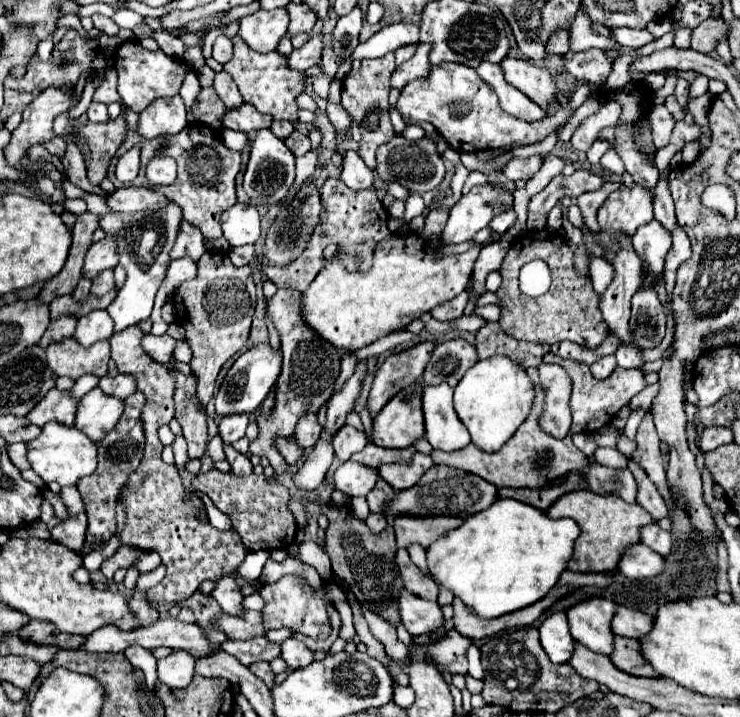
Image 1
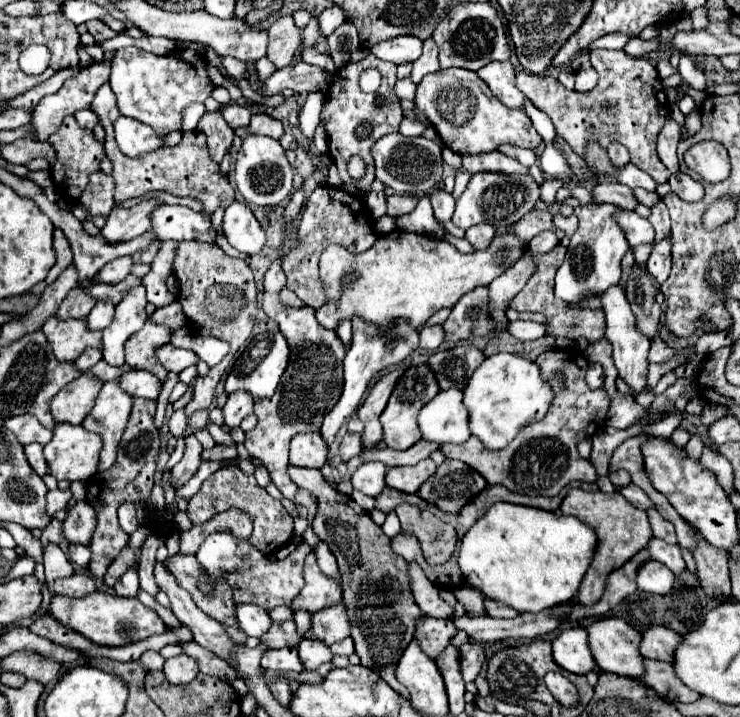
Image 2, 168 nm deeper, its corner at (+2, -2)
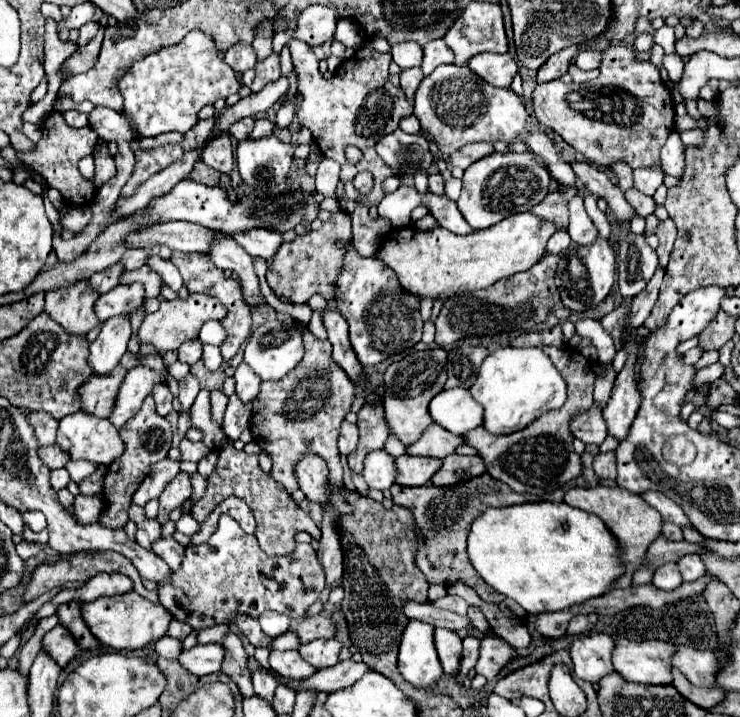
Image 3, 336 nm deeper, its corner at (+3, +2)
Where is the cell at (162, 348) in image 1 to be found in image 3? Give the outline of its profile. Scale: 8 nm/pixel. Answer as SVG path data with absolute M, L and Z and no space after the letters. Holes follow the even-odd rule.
M189 340L189 342L183 342L177 350L177 360L181 362L187 362L189 366L193 366L195 362L201 360L201 342L199 340Z

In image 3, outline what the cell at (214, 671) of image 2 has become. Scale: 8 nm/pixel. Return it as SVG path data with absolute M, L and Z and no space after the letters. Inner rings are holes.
M105 550L105 552L79 552L79 554L73 554L71 560L67 562L57 562L57 564L41 564L33 570L31 574L31 580L29 580L29 586L25 588L25 594L23 594L23 600L25 602L31 602L33 598L45 594L47 590L53 590L57 586L63 586L67 582L87 582L89 578L93 578L95 574L99 572L121 572L121 574L127 574L129 578L133 578L135 582L135 592L139 592L141 596L152 601L155 604L159 604L159 598L156 590L149 591L143 586L141 576L139 572L135 570L135 566L119 552L113 552L113 550Z

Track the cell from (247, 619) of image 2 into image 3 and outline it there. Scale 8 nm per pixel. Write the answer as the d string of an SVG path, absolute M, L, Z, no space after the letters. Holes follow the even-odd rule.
M265 612L265 614L261 614L261 618L257 618L259 620L259 624L261 624L261 630L267 634L267 636L279 636L279 634L283 634L283 632L287 632L287 628L289 628L289 618L287 616L283 616L283 614L279 614L279 612Z

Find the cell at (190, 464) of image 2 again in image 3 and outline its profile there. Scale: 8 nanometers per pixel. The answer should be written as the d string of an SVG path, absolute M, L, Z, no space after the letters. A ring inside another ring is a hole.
M179 472L161 492L159 496L159 524L165 524L169 520L169 512L177 506L181 506L191 496L191 482L187 472Z

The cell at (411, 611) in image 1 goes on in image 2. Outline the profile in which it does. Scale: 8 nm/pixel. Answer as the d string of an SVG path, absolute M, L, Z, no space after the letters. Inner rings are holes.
M422 618L422 620L418 620L418 630L416 630L414 638L418 638L422 650L430 658L438 658L446 650L446 646L450 646L450 640L454 634L456 634L456 630L450 620Z

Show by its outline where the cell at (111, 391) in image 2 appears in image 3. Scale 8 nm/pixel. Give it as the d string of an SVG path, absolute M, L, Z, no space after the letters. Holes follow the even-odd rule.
M137 366L137 368L127 370L127 374L119 386L115 406L109 414L109 422L113 422L113 426L117 430L121 430L121 426L137 414L143 398L147 394L151 394L153 386L159 382L165 382L165 378L161 374L149 370L149 368Z

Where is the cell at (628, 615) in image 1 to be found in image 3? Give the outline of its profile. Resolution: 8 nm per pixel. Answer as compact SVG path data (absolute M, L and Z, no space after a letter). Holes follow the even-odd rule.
M675 644L675 652L671 654L671 662L677 670L681 670L687 680L695 686L711 688L717 672L717 658L711 650L697 650L693 646Z

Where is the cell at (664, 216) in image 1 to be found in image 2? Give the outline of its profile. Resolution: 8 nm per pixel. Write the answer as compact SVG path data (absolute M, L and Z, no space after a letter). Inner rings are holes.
M670 238L654 244L654 252L650 254L650 260L646 262L648 272L658 284L664 283L670 275Z

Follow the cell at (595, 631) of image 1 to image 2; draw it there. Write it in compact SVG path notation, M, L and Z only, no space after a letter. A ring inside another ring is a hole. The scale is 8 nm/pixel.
M604 618L594 622L588 628L588 638L598 668L638 680L644 676L644 656L640 654L642 634L622 618Z

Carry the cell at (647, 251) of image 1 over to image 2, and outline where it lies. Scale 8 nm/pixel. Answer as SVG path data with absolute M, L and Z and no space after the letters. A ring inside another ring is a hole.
M620 210L620 212L614 214L614 220L618 222L618 226L622 226L624 236L626 236L630 246L654 242L654 228L652 228L652 224L646 218L638 216L636 212Z

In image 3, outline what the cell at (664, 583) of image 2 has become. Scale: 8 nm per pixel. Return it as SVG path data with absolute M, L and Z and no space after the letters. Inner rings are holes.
M669 562L665 566L659 566L655 570L655 574L653 574L653 584L657 588L661 588L661 590L667 590L667 592L681 586L681 582L683 582L681 574L679 574L679 570L677 570L677 566L673 562Z

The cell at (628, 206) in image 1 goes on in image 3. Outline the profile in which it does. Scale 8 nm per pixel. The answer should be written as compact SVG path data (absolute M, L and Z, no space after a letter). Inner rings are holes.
M601 234L595 238L589 246L577 246L577 242L571 242L569 248L561 254L561 262L555 274L555 286L561 294L561 302L571 312L587 312L597 308L607 294L611 292L615 280L617 280L617 254L615 244Z

